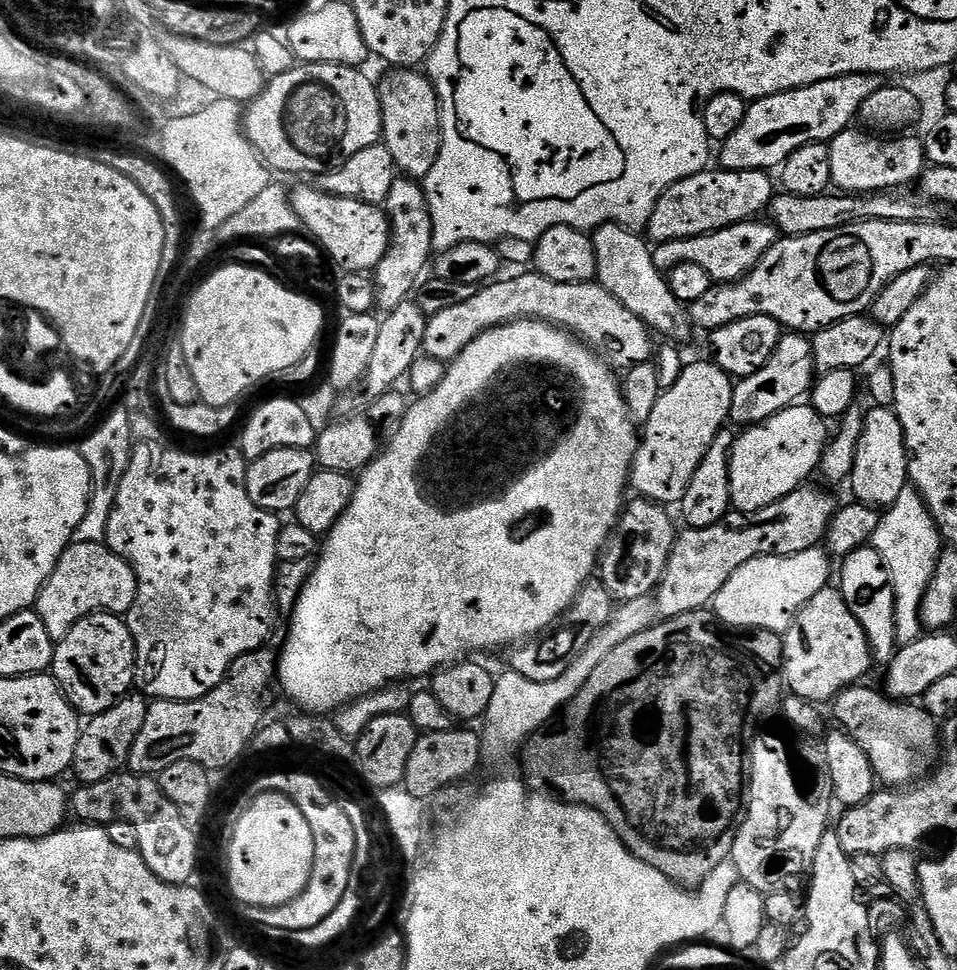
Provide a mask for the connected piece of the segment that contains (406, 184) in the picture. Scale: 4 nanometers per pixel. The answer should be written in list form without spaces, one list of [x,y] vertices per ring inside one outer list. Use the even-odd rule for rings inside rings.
[[[407,174],[397,175],[394,186],[390,186],[390,194],[383,207],[388,213],[388,223],[392,225],[392,242],[388,245],[382,262],[378,262],[378,266],[374,269],[374,279],[376,303],[387,313],[417,291],[418,281],[425,275],[424,267],[427,264],[429,267],[434,249],[430,206],[421,181],[414,180]]]

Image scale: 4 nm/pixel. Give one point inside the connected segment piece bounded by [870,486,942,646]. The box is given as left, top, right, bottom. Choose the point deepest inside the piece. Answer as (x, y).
(907, 536)

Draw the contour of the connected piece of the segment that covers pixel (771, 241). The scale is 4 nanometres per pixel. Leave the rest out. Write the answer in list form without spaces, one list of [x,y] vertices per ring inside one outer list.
[[[759,219],[744,220],[734,226],[726,226],[717,232],[711,232],[705,236],[694,238],[682,238],[671,240],[665,244],[656,244],[652,248],[654,266],[662,273],[669,273],[680,264],[697,264],[702,270],[719,274],[719,272],[736,272],[732,274],[743,274],[749,272],[753,266],[774,246],[778,239],[778,233],[771,223],[759,224]]]

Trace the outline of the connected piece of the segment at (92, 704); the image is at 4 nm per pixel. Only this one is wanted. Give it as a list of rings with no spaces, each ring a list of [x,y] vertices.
[[[93,612],[82,618],[56,644],[50,675],[81,717],[110,710],[121,696],[128,695],[136,679],[136,643],[127,623],[111,612]]]

